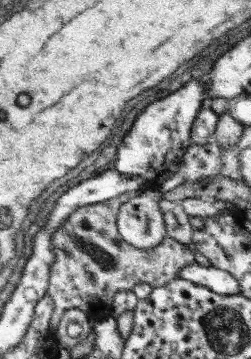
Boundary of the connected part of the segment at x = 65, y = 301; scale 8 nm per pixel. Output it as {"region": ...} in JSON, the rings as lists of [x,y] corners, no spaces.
{"region":[[[128,192],[122,196],[106,200],[88,206],[77,208],[54,233],[53,247],[56,260],[52,265],[50,286],[48,295],[53,299],[55,308],[52,316],[52,328],[59,327],[64,315],[72,308],[81,309],[92,322],[98,322],[108,317],[112,301],[117,292],[123,290],[132,291],[136,284],[146,283],[152,288],[166,286],[179,278],[180,271],[188,265],[195,263],[193,245],[182,244],[175,238],[166,237],[156,248],[142,249],[132,246],[119,231],[119,212],[122,205],[131,200],[132,197],[142,193]]]}

